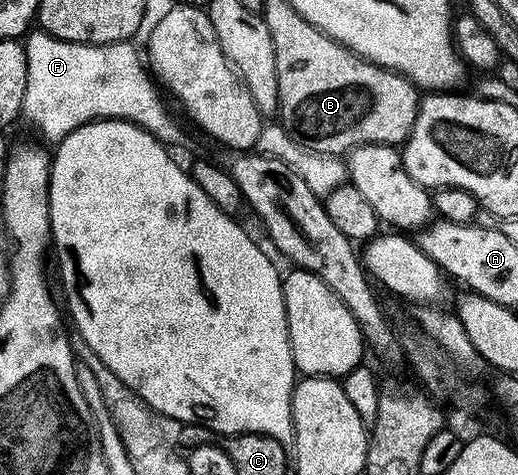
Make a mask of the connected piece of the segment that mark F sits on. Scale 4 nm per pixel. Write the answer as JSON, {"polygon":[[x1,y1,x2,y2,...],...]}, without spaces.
{"polygon":[[41,30,31,31,25,37,24,43,28,58,28,86,24,90,22,116,30,119,51,144,57,144,68,133,75,132,85,124,93,124,95,120,128,120,171,149,185,146,185,130,166,109,166,104,158,93,159,85,157,83,154,85,150,81,151,73,148,68,146,73,137,50,133,48,135,46,133,43,77,44,57,40,55,36]]}

